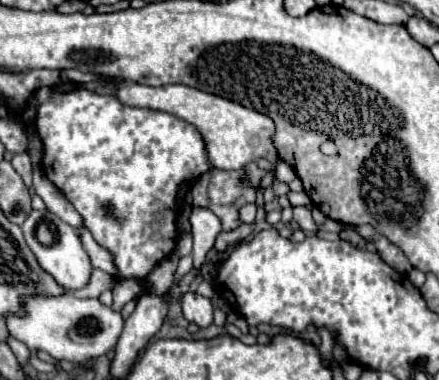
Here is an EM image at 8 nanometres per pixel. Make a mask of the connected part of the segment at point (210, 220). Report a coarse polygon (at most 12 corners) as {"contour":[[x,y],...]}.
{"contour":[[192,210],[194,268],[214,246],[222,224],[210,210]]}

